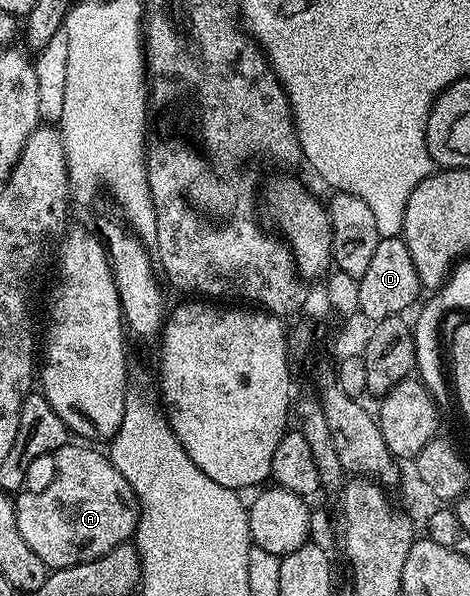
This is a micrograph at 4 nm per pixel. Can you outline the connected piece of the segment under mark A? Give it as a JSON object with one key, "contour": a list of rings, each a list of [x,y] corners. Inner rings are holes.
{"contour":[[[67,442],[63,448],[52,453],[54,481],[43,492],[23,491],[16,500],[16,522],[20,528],[20,538],[24,538],[28,546],[32,546],[32,554],[37,554],[40,562],[44,562],[50,570],[100,558],[127,543],[138,527],[138,508],[134,491],[130,489],[120,470],[116,470],[109,455],[102,453],[101,456],[94,449],[97,447],[74,443],[78,442]]]}

